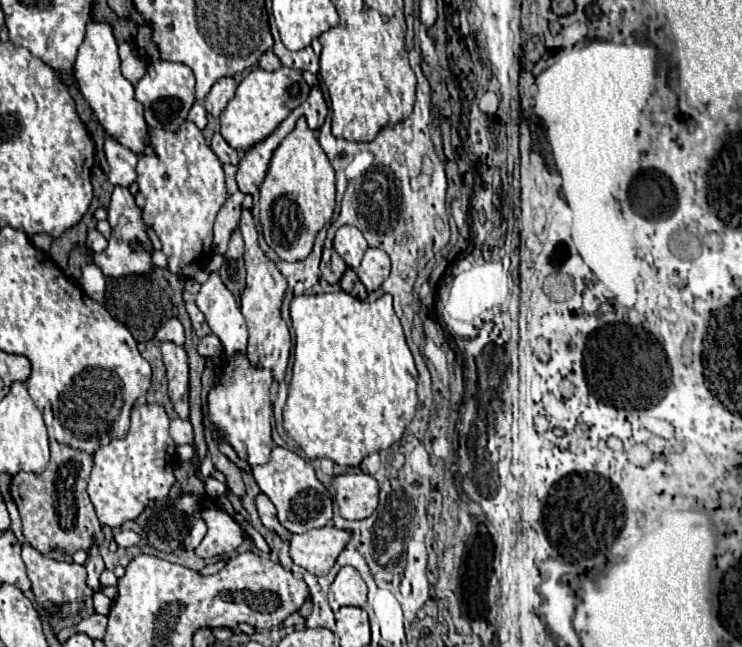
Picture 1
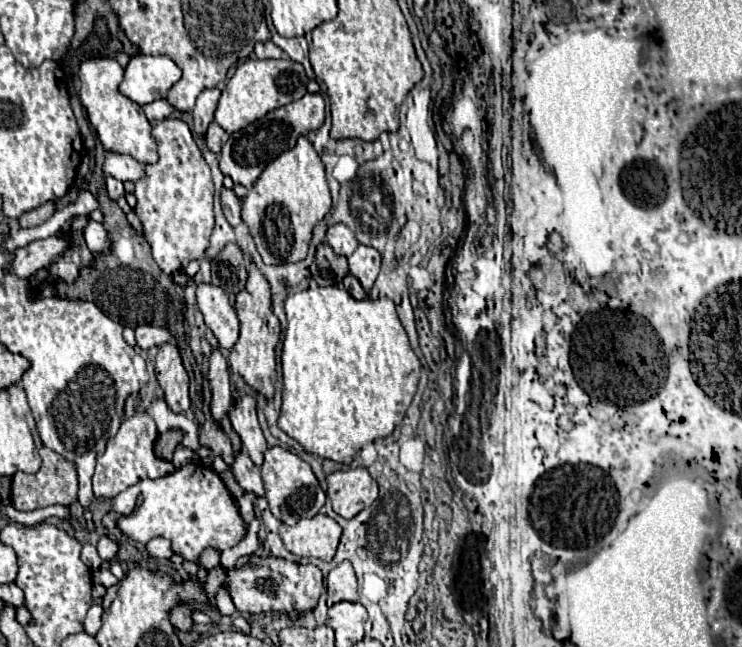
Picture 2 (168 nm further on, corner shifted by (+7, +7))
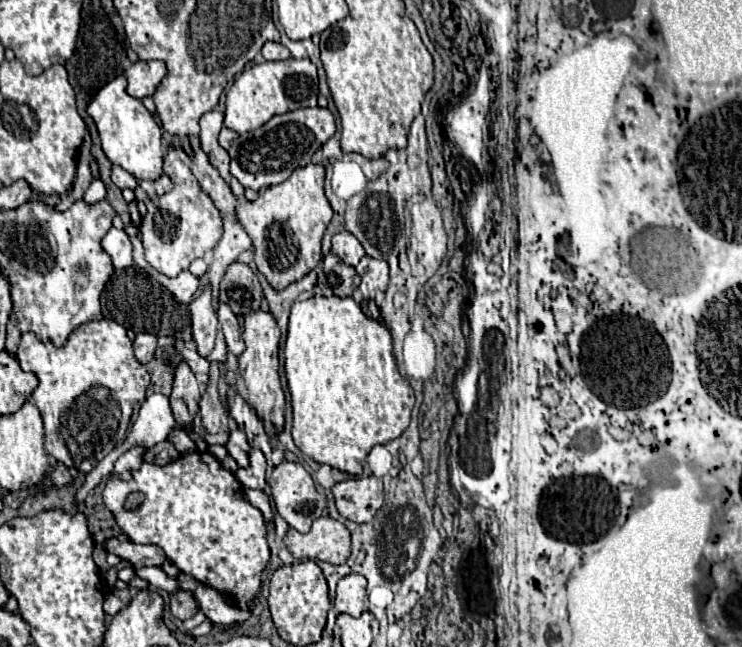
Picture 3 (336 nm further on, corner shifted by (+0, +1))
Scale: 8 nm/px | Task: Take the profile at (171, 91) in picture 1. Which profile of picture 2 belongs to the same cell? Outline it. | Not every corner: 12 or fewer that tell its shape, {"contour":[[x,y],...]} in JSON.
{"contour":[[136,54],[118,90],[140,106],[166,98],[180,68]]}

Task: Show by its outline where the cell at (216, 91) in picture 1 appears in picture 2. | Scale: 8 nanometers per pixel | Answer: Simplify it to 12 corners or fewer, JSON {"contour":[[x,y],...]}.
{"contour":[[220,88],[204,90],[192,110],[192,132],[206,134]]}

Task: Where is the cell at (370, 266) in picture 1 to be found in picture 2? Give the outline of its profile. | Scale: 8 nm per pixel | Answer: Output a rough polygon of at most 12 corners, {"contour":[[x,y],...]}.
{"contour":[[358,246],[350,274],[370,292],[380,272],[380,252]]}

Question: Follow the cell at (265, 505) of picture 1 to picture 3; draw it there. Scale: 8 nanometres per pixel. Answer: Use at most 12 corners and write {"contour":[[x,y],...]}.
{"contour":[[233,428],[225,446],[239,468],[249,466],[249,444],[241,428]]}

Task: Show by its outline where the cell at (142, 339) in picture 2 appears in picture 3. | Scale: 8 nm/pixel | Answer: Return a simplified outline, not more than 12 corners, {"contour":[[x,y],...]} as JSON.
{"contour":[[137,334],[135,358],[147,364],[157,350],[157,336]]}

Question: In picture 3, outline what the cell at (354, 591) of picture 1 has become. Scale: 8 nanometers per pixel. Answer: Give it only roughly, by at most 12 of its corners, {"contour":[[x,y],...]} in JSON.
{"contour":[[361,574],[341,578],[335,612],[359,616],[365,608],[367,580]]}

